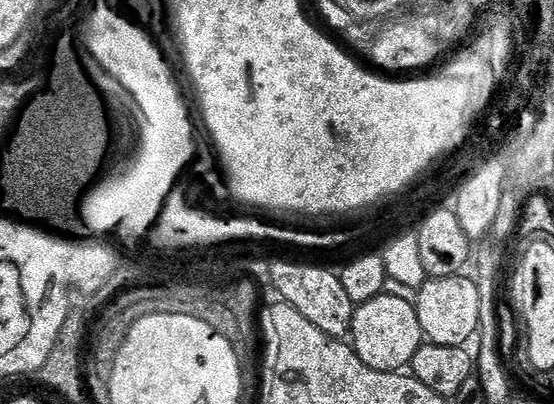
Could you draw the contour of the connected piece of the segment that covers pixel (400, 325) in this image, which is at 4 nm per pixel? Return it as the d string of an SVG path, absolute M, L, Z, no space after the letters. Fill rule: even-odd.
M385 294L359 305L352 319L350 343L358 358L379 372L400 372L412 363L421 344L425 343L424 331L418 322L415 303L411 299Z

